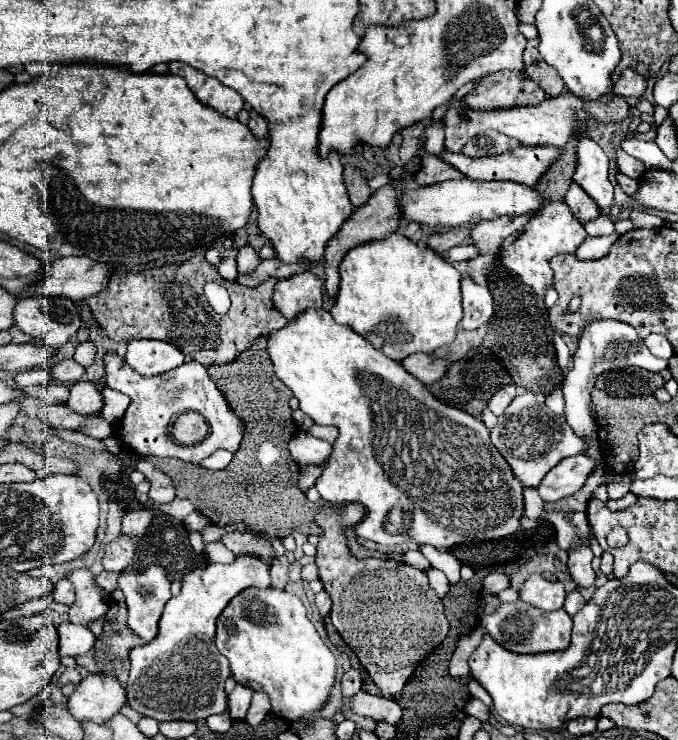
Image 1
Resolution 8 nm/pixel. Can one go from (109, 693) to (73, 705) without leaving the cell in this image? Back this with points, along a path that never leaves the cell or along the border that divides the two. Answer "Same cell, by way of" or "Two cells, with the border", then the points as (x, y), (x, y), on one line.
Same cell, by way of (96, 700)

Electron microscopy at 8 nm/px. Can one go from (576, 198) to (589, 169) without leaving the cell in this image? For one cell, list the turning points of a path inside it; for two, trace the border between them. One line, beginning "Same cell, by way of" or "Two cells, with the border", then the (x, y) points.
Two cells, with the border (574, 181), (587, 192), (590, 199), (598, 206), (598, 211), (602, 213)

